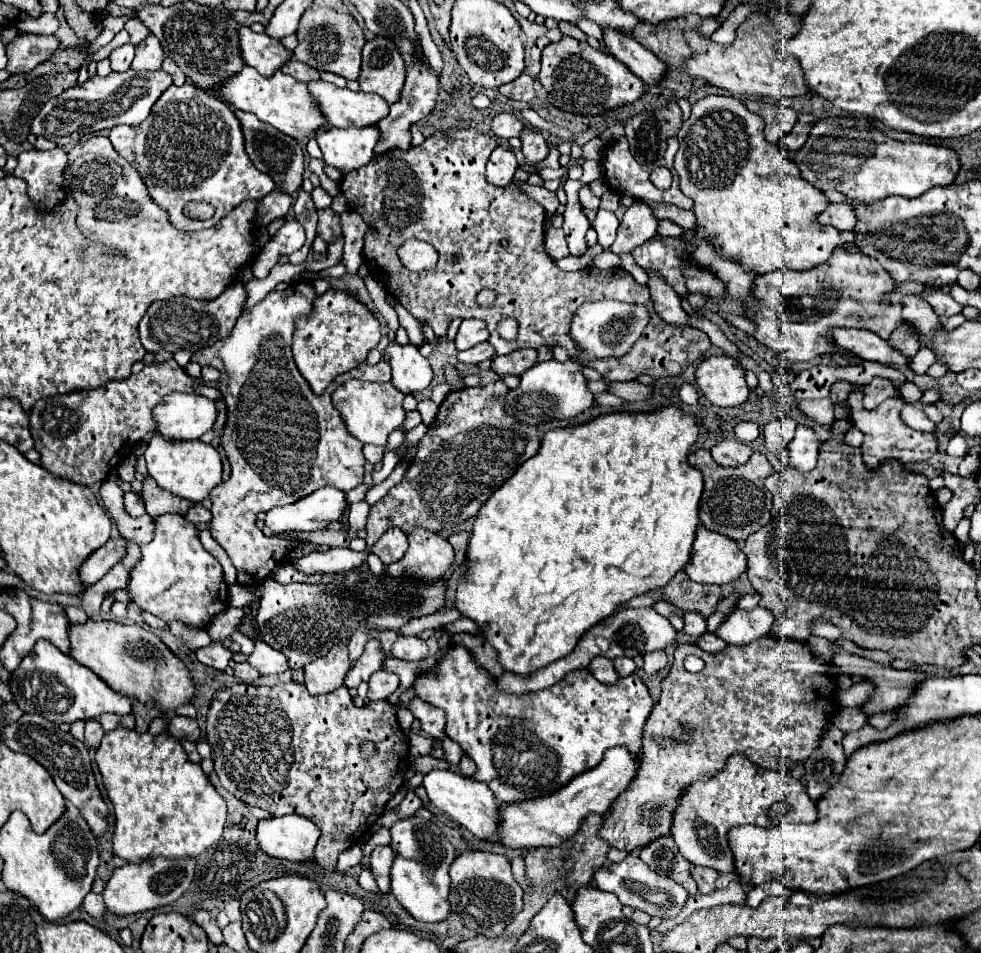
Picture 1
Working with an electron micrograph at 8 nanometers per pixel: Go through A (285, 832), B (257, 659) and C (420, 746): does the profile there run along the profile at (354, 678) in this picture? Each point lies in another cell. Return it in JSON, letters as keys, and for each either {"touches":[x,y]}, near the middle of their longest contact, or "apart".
{"A":"apart","B":"apart","C":"apart"}

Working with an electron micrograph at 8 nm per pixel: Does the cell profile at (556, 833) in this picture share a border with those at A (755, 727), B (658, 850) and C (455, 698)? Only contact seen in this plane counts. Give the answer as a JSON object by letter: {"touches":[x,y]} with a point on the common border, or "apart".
{"A":{"touches":[626,788]},"B":"apart","C":{"touches":[576,775]}}

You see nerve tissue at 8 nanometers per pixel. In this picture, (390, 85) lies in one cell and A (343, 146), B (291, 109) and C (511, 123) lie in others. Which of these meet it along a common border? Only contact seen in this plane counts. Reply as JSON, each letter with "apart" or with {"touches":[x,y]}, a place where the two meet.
{"A":"apart","B":"apart","C":"apart"}

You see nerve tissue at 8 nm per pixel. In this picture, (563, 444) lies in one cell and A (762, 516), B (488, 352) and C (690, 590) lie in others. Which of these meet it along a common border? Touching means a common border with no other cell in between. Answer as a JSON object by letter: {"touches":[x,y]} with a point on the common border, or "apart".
{"A":{"touches":[703,484]},"B":"apart","C":{"touches":[671,579]}}

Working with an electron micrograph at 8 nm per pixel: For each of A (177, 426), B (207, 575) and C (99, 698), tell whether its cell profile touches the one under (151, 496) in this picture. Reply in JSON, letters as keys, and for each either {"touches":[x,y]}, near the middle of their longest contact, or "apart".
{"A":"apart","B":{"touches":[169,512]},"C":"apart"}

